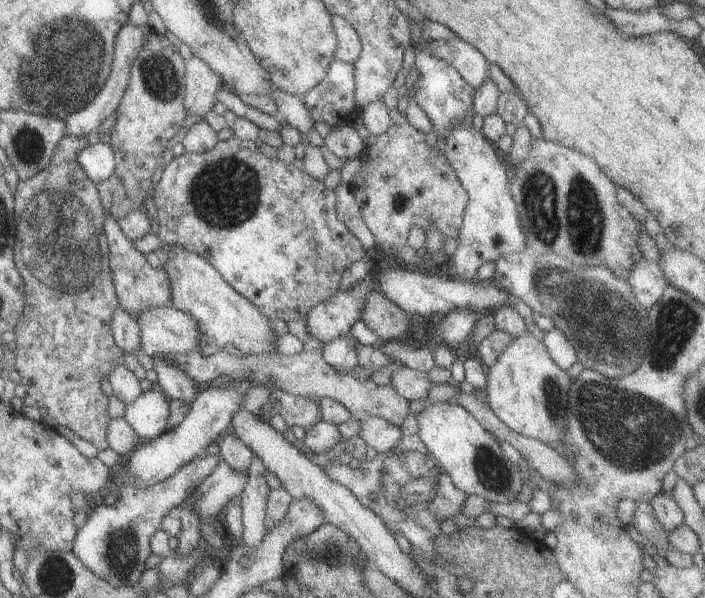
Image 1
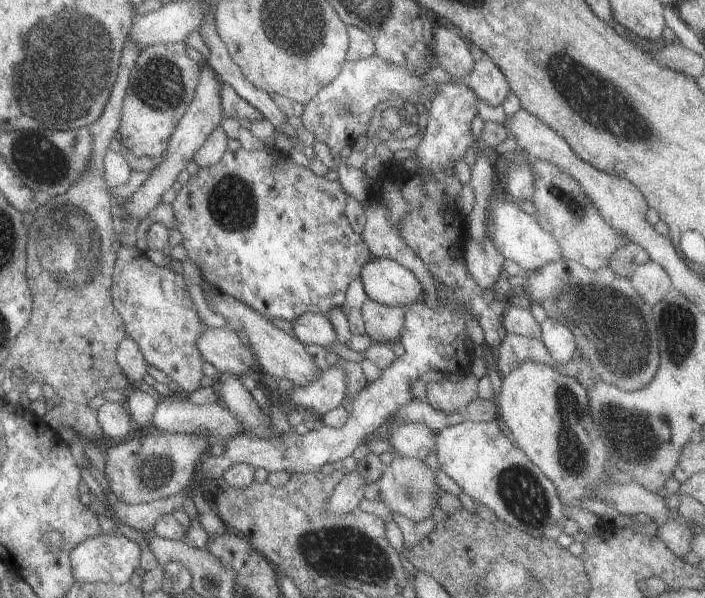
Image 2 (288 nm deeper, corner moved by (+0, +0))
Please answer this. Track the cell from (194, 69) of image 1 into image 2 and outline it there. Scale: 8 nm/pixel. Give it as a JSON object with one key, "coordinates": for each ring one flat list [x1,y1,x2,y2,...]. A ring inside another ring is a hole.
{"coordinates":[[205,62,201,64,199,68,199,80,197,80,197,88,195,88,195,94,193,94,193,100,191,104,187,106,187,112,183,112,179,124,175,126,175,132,171,134,169,138,169,146,167,146,167,152,165,152,165,158,161,160,159,166,155,166,149,174,149,178,135,190,135,194,129,198,129,202,125,204,125,210,135,218,135,220,143,220,147,216,147,212,151,208,157,206,157,202,161,202,161,194,171,188,171,184,177,180,177,174,181,170,185,170,185,164,189,160,193,160,193,154,195,150,203,144,203,140,221,124,223,120,223,114,221,114,221,98,219,98,219,90,221,90,221,82,217,78,217,74,205,66]]}

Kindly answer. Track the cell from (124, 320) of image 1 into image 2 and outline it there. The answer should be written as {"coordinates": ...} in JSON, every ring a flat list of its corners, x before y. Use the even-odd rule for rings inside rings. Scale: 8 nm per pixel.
{"coordinates":[[125,336,119,342,117,352,115,352,115,360,117,360,117,364,119,364,119,368,125,374,125,378,127,378,129,384,133,384,137,380,143,380,147,376,147,362,143,360,141,350,135,344,133,338]]}

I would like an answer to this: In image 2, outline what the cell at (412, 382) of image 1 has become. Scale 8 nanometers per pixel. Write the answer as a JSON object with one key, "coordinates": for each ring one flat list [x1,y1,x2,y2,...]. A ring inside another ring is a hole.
{"coordinates":[[465,374,465,378,459,382,449,382,447,378,439,382,427,382,425,396,435,410,451,414,455,410,463,410,471,400,477,398,477,382,479,380,475,380,473,374]]}

